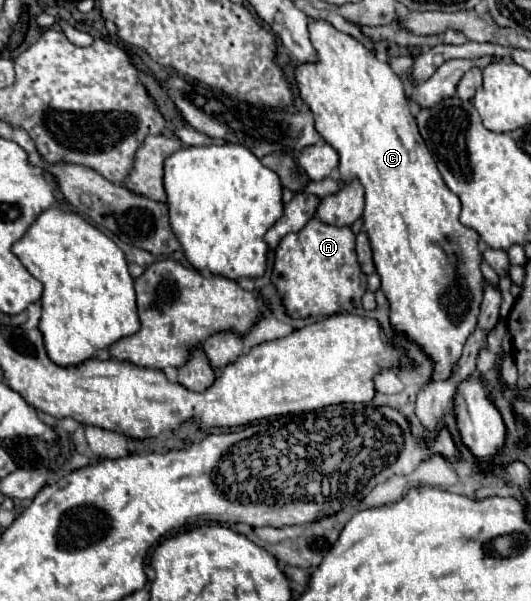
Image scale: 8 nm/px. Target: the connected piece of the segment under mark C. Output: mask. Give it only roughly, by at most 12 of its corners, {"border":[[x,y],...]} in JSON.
{"border":[[326,20],[296,82],[366,192],[390,324],[448,380],[476,330],[460,224],[388,62]]}

